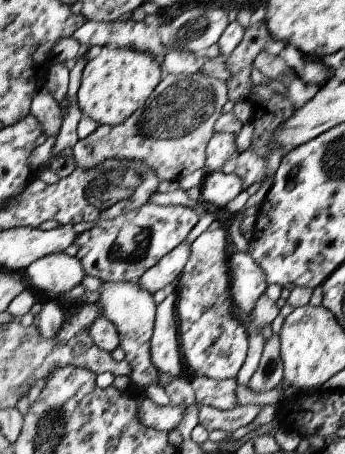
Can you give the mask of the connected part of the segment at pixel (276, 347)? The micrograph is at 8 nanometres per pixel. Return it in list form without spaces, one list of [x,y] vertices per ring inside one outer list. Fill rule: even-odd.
[[[279,334],[273,335],[265,341],[265,347],[259,362],[257,371],[253,373],[249,381],[249,389],[255,393],[275,389],[279,383],[283,383],[284,367],[280,356]]]

